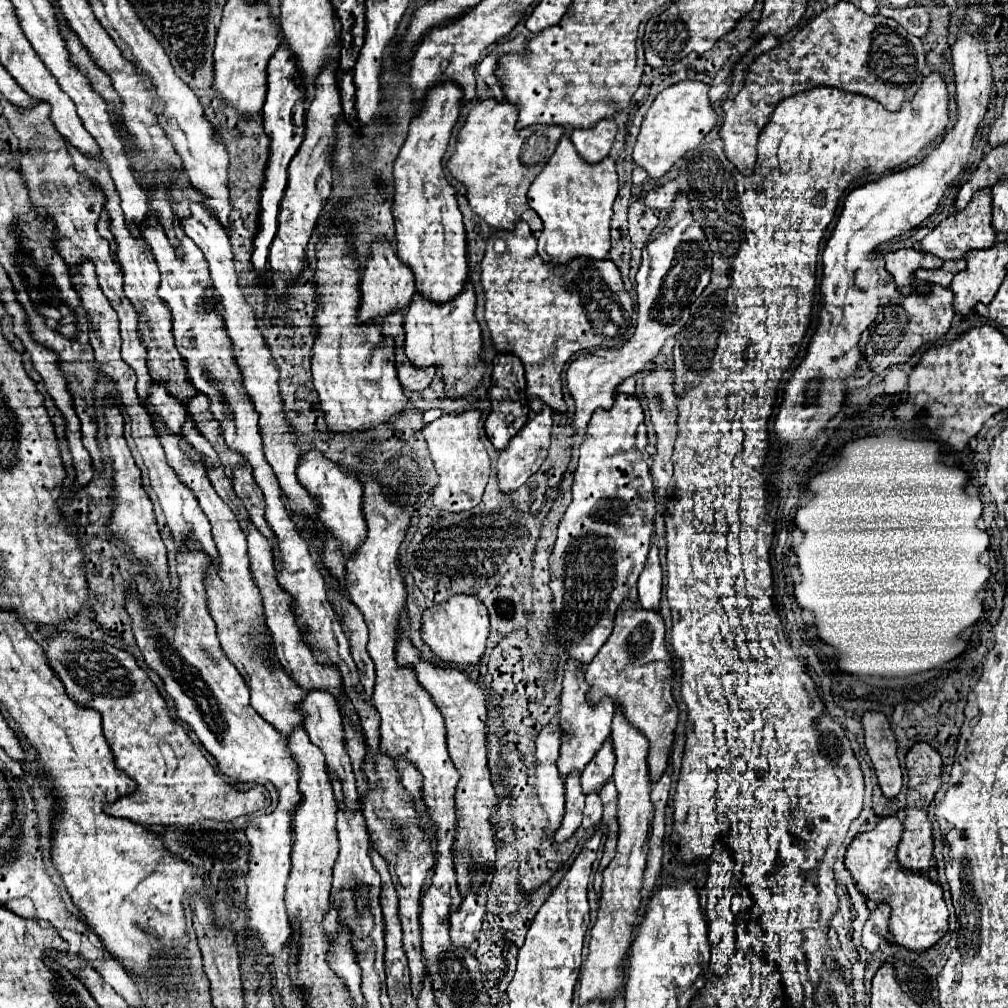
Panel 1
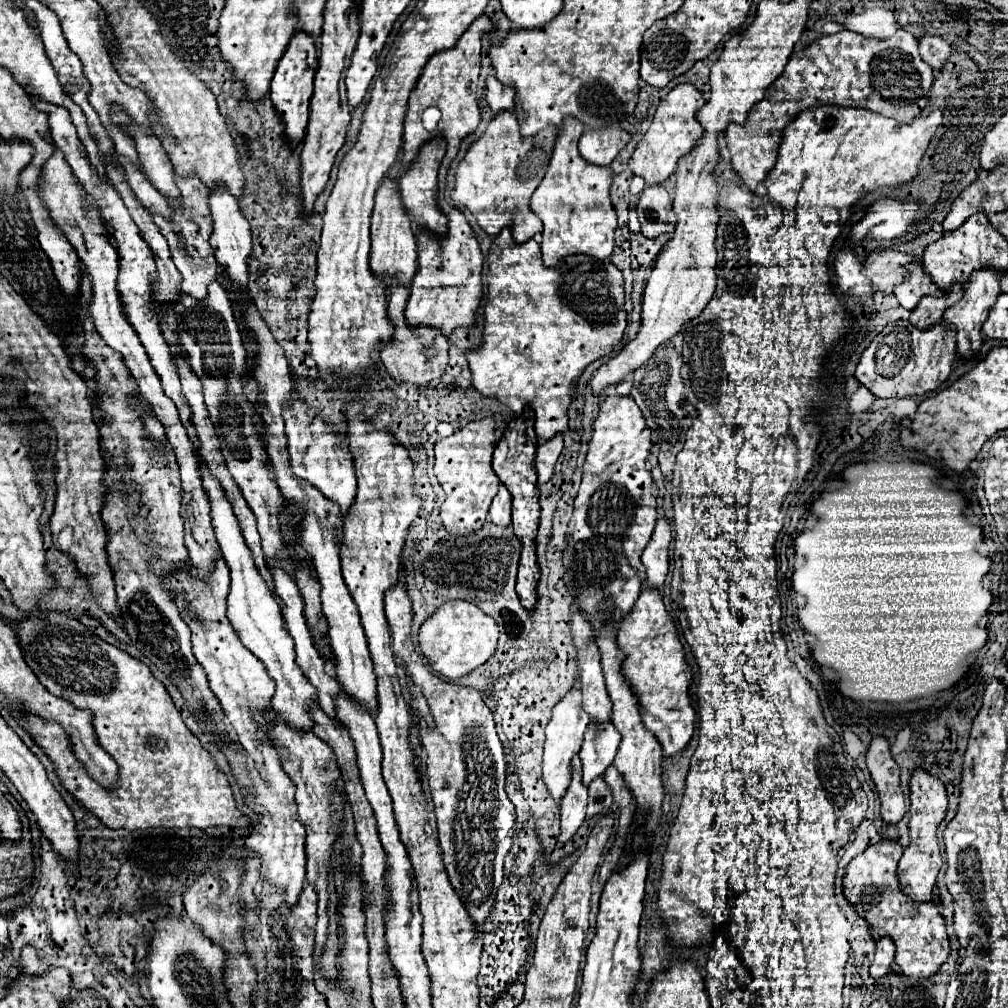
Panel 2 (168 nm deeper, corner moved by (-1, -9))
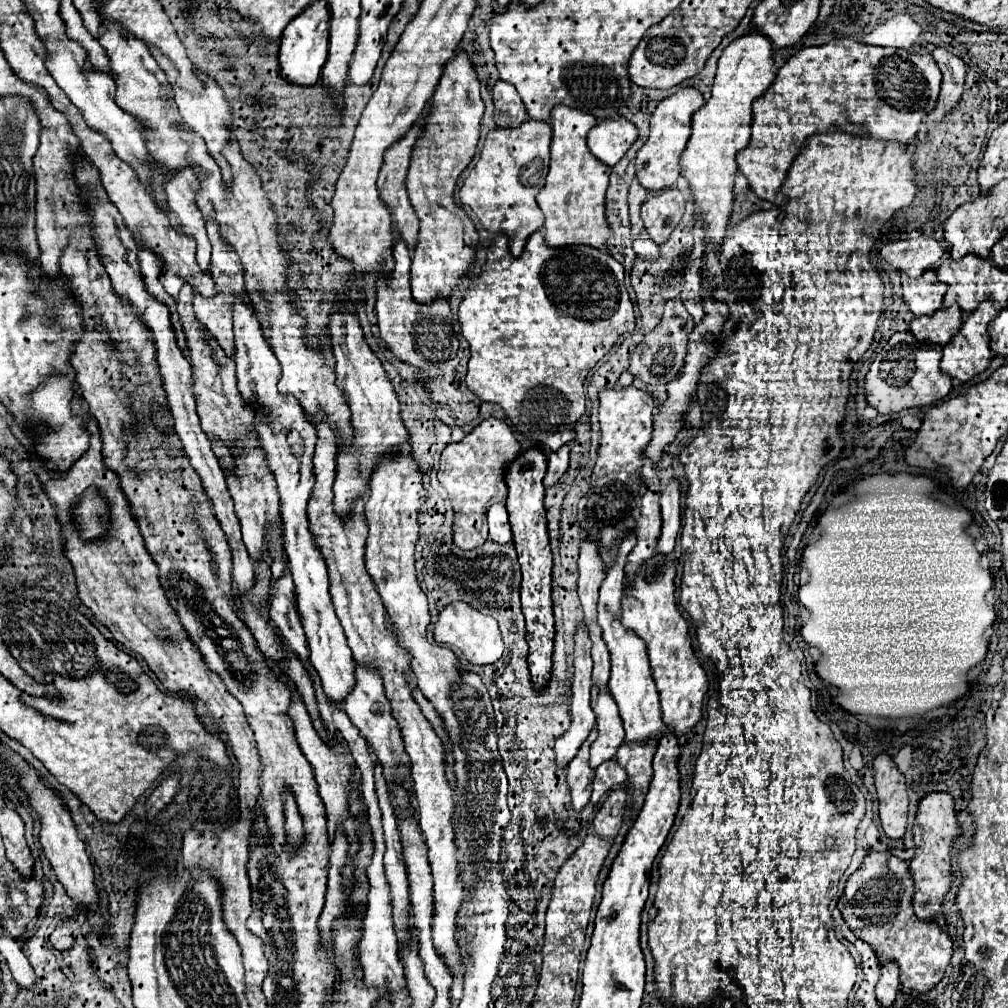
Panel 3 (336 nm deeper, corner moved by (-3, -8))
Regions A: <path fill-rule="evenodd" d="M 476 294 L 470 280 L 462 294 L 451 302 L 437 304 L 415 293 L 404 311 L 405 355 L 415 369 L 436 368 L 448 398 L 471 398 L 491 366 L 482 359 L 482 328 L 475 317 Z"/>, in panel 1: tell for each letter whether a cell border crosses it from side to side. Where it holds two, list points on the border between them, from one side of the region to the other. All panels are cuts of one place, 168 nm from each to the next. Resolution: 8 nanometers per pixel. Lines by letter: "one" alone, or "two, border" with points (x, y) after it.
A: one

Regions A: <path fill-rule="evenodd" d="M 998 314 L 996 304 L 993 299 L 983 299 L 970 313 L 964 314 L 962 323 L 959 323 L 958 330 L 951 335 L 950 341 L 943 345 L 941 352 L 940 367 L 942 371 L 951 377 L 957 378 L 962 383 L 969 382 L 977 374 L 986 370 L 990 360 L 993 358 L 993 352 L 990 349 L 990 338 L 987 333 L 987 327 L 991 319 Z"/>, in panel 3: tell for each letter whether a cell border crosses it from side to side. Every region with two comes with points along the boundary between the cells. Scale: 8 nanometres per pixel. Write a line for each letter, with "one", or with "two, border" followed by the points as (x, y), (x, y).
A: one

